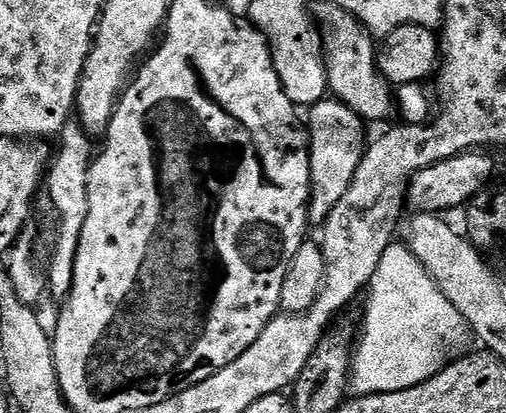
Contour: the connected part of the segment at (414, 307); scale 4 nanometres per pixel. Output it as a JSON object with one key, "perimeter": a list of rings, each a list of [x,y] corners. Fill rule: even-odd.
{"perimeter":[[[390,245],[384,252],[384,256],[380,256],[380,264],[376,268],[376,272],[372,276],[368,287],[370,299],[366,302],[366,327],[363,328],[362,334],[360,330],[360,337],[357,339],[356,345],[352,350],[352,377],[349,389],[358,396],[363,394],[383,394],[384,392],[400,392],[404,388],[412,388],[416,384],[420,384],[424,380],[436,376],[436,372],[440,372],[447,366],[448,359],[451,357],[451,355],[449,356],[450,350],[456,349],[465,338],[468,338],[468,327],[465,320],[456,312],[456,308],[452,308],[452,304],[446,301],[444,292],[440,292],[438,285],[430,279],[425,268],[416,260],[416,256],[411,252],[409,245],[398,245]]]}

